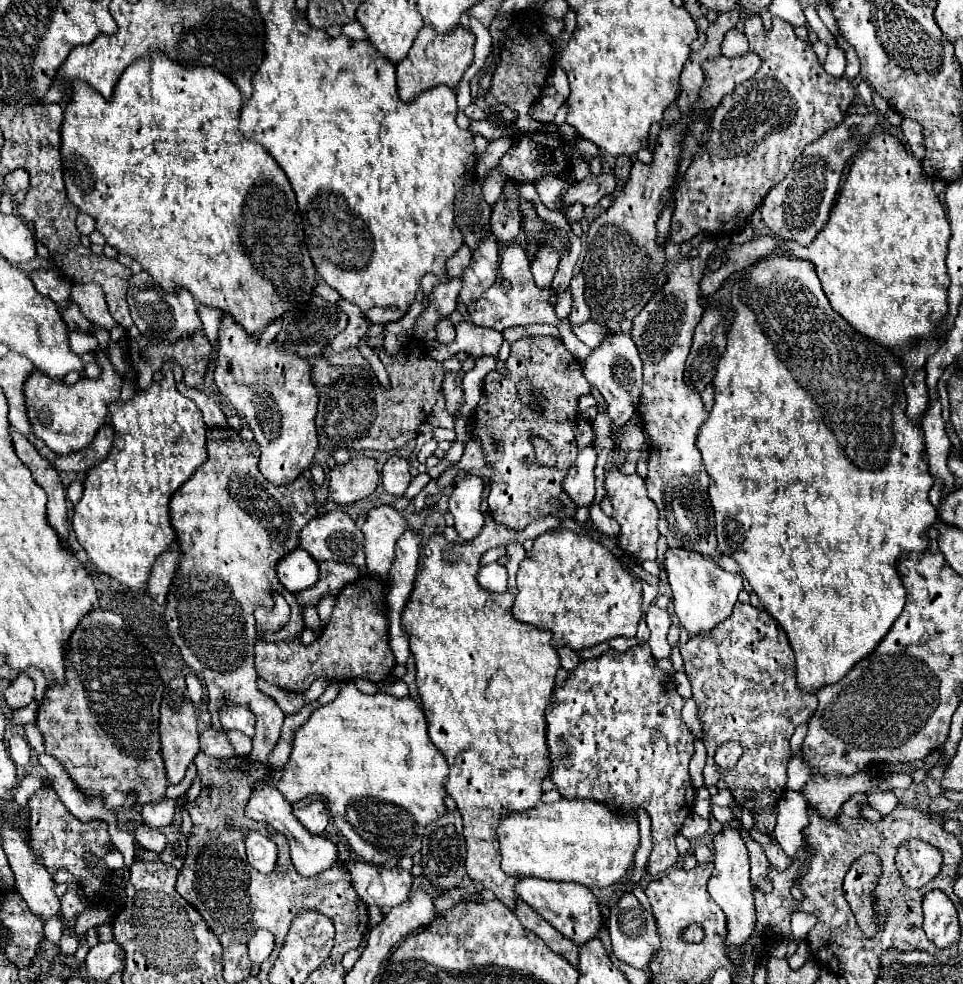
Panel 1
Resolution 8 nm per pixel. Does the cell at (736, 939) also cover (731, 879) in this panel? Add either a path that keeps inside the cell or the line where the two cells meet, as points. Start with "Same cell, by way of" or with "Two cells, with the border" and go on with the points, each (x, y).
Same cell, by way of (742, 927)

